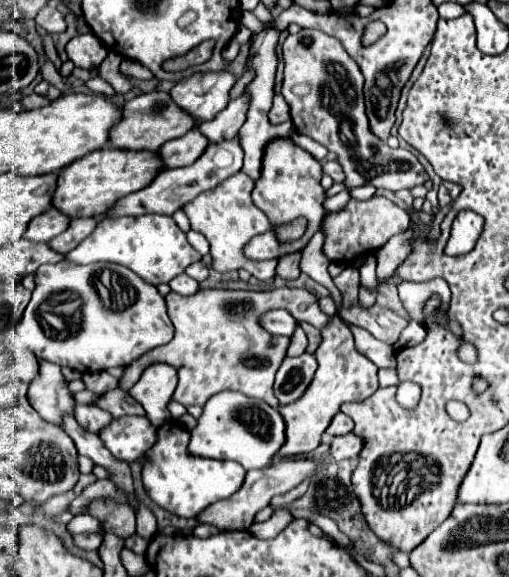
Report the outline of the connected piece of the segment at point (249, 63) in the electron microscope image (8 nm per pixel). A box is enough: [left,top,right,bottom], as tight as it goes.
[236,27,295,179]

